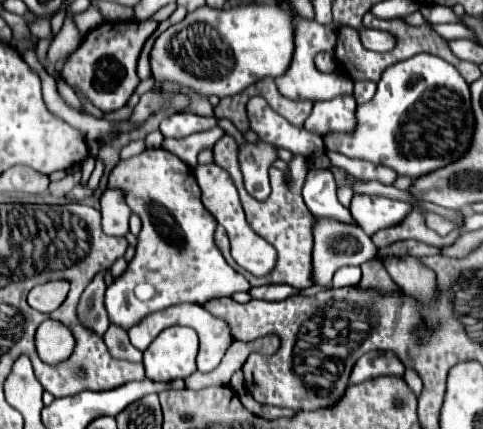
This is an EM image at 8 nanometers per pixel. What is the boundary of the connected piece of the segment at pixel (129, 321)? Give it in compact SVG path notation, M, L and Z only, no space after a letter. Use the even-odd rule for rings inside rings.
M146 149L142 155L120 161L110 173L108 185L126 191L126 203L142 219L142 229L138 233L136 255L128 263L128 269L116 277L108 289L102 273L98 273L84 289L76 309L82 327L102 337L108 329L108 319L112 325L130 329L138 325L138 321L142 321L146 315L162 311L170 305L204 305L210 299L232 297L234 293L248 291L252 287L244 275L236 273L226 263L220 249L216 247L216 219L200 201L200 189L192 169L186 167L186 163L176 155L166 149ZM140 283L154 287L154 295L148 301L138 299L134 293Z

